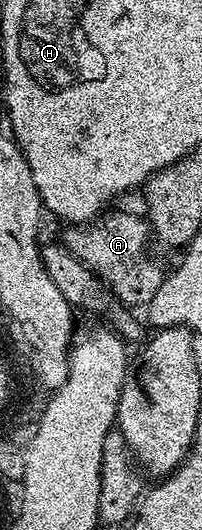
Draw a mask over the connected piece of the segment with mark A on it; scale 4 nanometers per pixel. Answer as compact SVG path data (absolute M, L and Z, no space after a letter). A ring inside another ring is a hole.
M121 211L113 212L105 214L106 221L98 219L93 223L78 223L67 228L70 230L66 233L64 244L78 260L97 272L123 305L149 306L164 280L164 272L162 273L161 267L150 258L150 253L146 250L146 244L151 244L152 241L152 230L146 217L124 215Z

